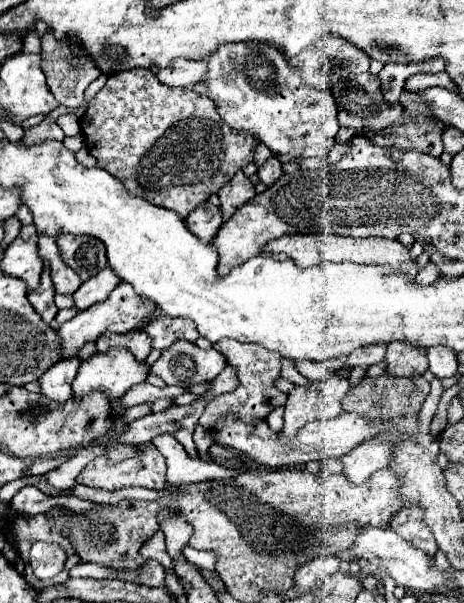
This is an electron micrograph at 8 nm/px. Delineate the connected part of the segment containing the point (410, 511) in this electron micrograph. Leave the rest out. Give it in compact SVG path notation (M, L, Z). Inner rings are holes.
M420 507L400 509L390 521L390 529L398 533L404 541L422 549L428 557L436 555L438 545L434 541L434 535L430 533L430 527L424 523L424 515Z

